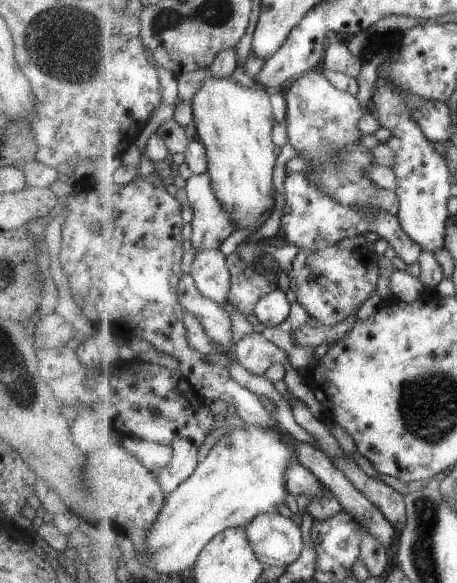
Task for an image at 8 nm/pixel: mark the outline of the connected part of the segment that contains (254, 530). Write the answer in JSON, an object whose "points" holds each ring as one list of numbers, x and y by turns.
{"points":[[263,513,247,527,249,539,267,567,289,567,305,551,303,525,283,513]]}

